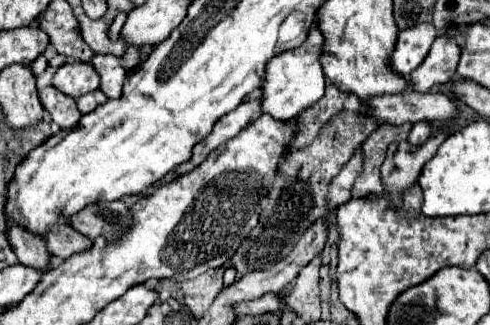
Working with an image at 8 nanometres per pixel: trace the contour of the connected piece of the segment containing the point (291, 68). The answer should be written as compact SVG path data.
M313 26L309 30L309 36L307 36L303 46L275 56L267 64L265 82L261 86L261 90L263 90L263 112L271 114L275 120L293 120L295 116L299 116L299 112L303 112L305 108L315 104L325 92L325 76L323 76L323 68L321 68L321 54L323 54L323 34L319 32L317 26Z

